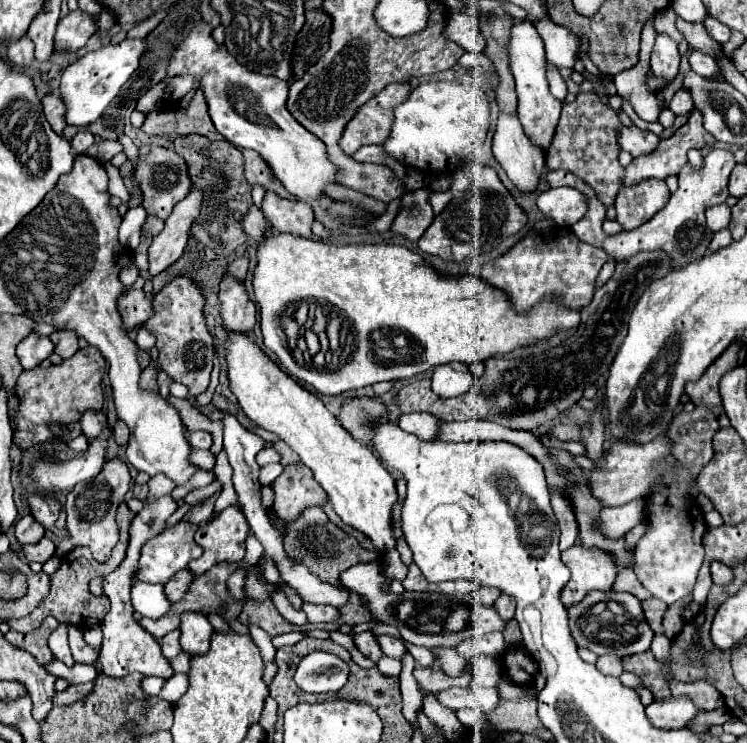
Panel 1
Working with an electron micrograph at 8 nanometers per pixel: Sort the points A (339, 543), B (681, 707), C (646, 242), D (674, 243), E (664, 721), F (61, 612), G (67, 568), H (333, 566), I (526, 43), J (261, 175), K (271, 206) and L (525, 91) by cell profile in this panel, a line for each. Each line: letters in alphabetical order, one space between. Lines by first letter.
A H
B E
C D
F G
I L
J
K

